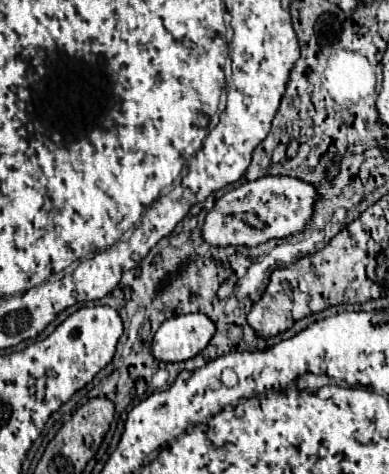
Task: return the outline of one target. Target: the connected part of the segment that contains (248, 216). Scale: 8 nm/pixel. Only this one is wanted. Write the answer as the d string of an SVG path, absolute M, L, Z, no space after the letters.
M260 177L246 181L240 187L228 191L216 201L214 209L206 215L204 239L210 245L246 245L254 247L270 239L284 239L306 229L314 215L314 205L320 199L316 187L296 177Z

